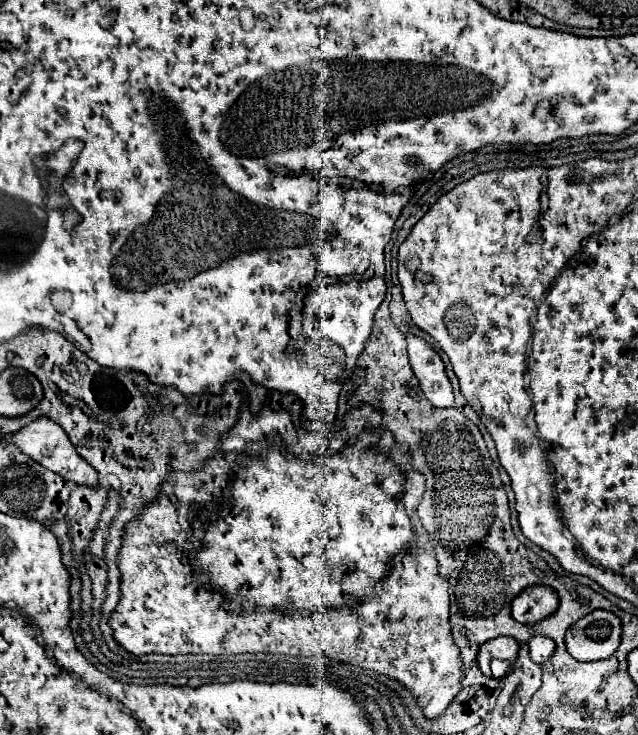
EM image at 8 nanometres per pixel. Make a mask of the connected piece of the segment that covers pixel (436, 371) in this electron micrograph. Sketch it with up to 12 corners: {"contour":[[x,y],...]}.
{"contour":[[407,334],[409,364],[425,398],[453,406],[451,382],[439,354]]}

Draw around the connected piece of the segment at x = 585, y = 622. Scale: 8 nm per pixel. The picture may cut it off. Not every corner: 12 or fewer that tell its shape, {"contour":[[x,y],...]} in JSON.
{"contour":[[593,610],[567,630],[581,662],[619,648],[621,618]]}

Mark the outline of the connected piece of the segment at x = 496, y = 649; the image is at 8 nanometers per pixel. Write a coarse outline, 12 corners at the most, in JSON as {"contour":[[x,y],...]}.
{"contour":[[493,638],[479,650],[479,668],[491,676],[491,658],[515,662],[515,638]]}

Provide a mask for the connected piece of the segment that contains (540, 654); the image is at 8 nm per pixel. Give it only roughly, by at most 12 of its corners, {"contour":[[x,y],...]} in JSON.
{"contour":[[547,636],[529,640],[529,654],[535,664],[547,662],[555,642]]}

